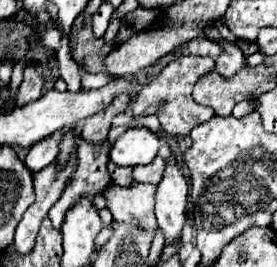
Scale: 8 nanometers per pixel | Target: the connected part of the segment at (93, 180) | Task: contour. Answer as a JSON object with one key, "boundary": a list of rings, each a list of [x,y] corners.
{"boundary":[[[81,139],[81,147],[77,147],[77,167],[59,197],[59,201],[49,209],[49,219],[53,227],[61,227],[65,221],[65,213],[83,197],[95,197],[103,195],[113,181],[107,171],[107,161],[109,161],[109,147],[89,147]]]}

